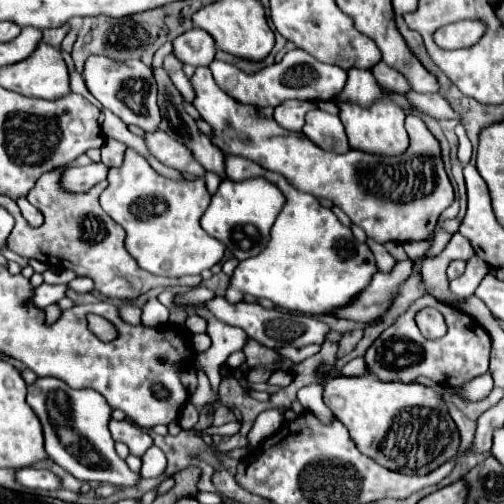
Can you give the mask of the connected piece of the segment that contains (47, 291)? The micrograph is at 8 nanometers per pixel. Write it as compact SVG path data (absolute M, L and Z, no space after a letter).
M47 283L35 289L34 302L41 309L45 309L49 304L57 303L66 296L67 285L50 285Z

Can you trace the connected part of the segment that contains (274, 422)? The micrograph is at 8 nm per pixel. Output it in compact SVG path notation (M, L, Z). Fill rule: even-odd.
M269 408L261 412L255 420L255 426L249 432L249 446L257 448L263 440L267 440L273 432L277 432L280 422L280 408Z

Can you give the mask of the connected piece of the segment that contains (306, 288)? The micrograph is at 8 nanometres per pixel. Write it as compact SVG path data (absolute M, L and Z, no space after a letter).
M225 156L225 170L227 178L235 182L265 178L285 196L285 206L271 228L269 244L257 256L239 262L231 276L231 288L255 298L269 298L275 306L287 310L317 316L347 304L369 284L377 272L373 252L367 244L357 242L355 246L351 228L345 228L331 208L321 206L315 196L295 190L281 174L269 172L243 156Z

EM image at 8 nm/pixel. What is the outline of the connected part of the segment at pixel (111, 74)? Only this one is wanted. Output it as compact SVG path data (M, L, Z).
M89 56L83 66L83 78L89 92L101 102L103 108L109 108L117 114L127 126L139 126L145 132L157 130L161 122L161 112L157 106L157 86L153 84L153 70L141 60L109 60L109 56Z

